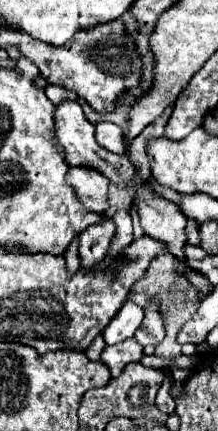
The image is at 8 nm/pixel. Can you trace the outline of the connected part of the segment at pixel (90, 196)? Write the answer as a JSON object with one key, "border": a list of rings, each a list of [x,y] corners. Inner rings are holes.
{"border":[[[71,168],[67,180],[75,186],[75,192],[79,194],[79,200],[87,210],[103,214],[109,208],[107,204],[109,182],[107,178],[103,178],[103,174],[87,168]]]}

